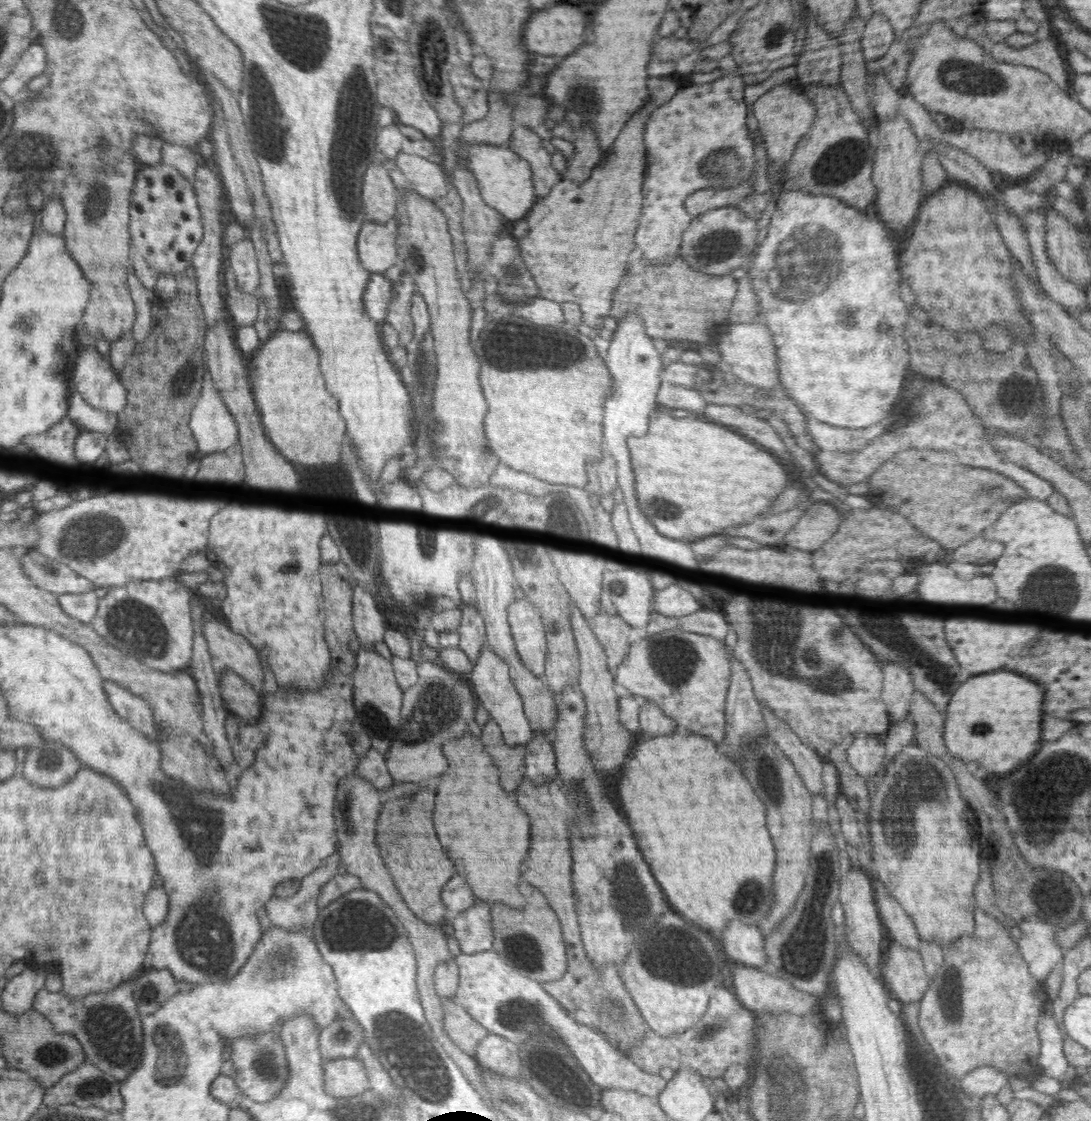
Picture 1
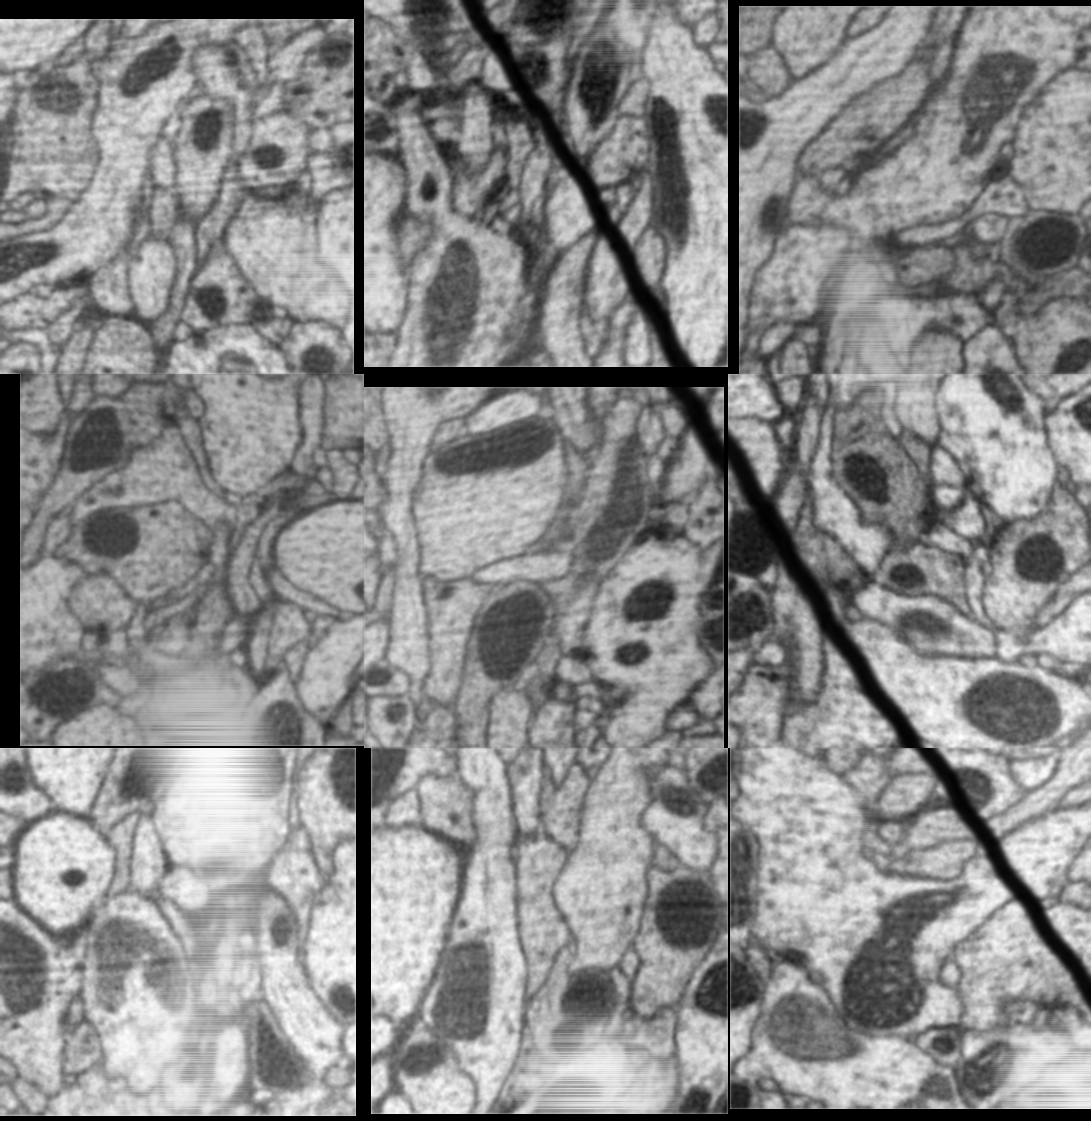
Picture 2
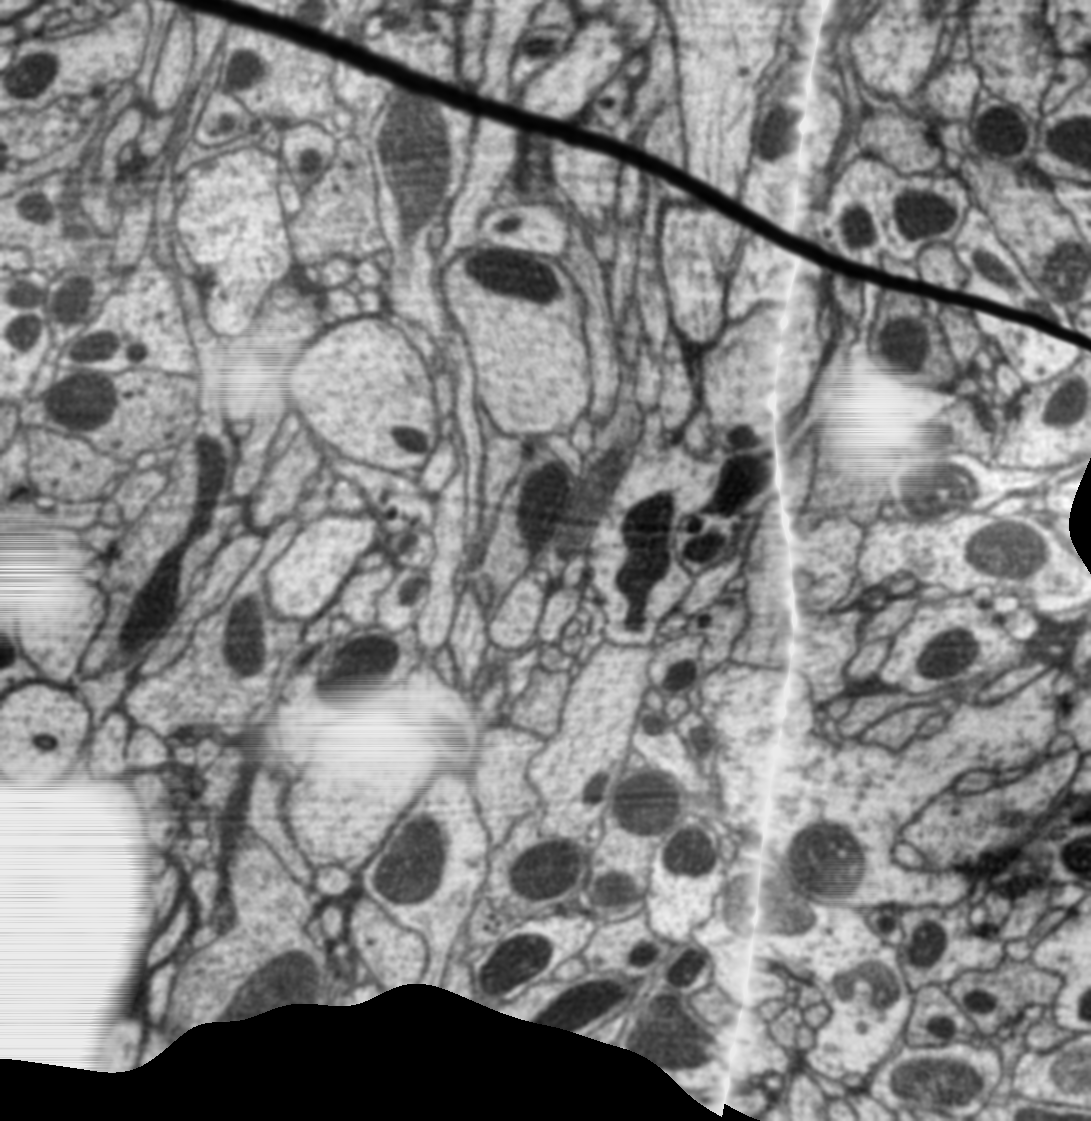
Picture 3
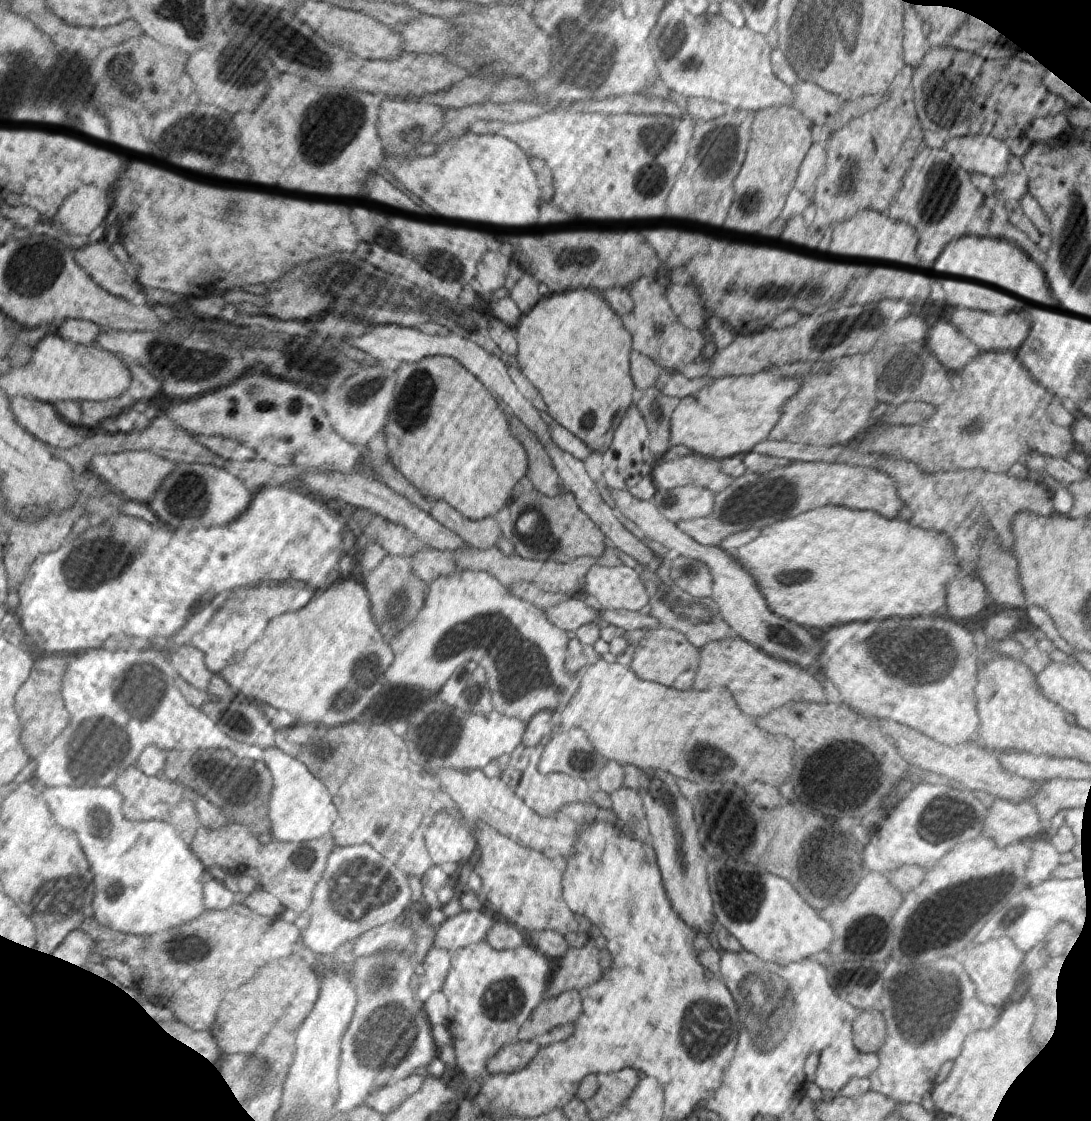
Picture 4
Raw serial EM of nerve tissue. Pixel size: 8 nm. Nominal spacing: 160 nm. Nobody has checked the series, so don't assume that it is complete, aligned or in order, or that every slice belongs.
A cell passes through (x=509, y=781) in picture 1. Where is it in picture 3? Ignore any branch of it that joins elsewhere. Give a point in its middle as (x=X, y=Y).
(x=539, y=708)

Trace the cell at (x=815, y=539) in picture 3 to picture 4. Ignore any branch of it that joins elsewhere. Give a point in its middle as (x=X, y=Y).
(x=446, y=839)

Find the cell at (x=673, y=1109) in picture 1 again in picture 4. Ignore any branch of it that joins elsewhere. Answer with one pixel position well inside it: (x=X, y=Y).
(x=1070, y=686)

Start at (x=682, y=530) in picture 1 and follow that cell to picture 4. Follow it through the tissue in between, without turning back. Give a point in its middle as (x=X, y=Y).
(x=579, y=363)

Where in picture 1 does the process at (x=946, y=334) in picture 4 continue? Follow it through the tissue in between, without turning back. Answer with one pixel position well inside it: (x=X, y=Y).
(x=865, y=756)

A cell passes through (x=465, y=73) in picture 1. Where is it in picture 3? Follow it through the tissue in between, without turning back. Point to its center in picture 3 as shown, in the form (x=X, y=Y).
(x=542, y=45)

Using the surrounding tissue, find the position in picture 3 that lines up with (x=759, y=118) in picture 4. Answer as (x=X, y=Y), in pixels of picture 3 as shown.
(x=32, y=423)

